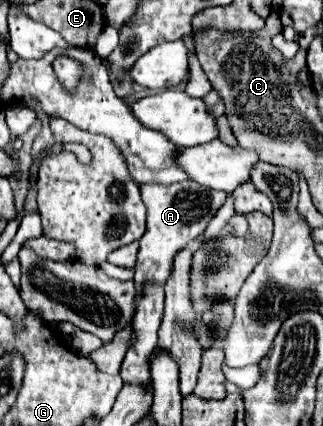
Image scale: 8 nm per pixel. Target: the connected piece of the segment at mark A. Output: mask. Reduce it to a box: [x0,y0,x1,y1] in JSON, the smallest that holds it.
[135,182,227,290]

